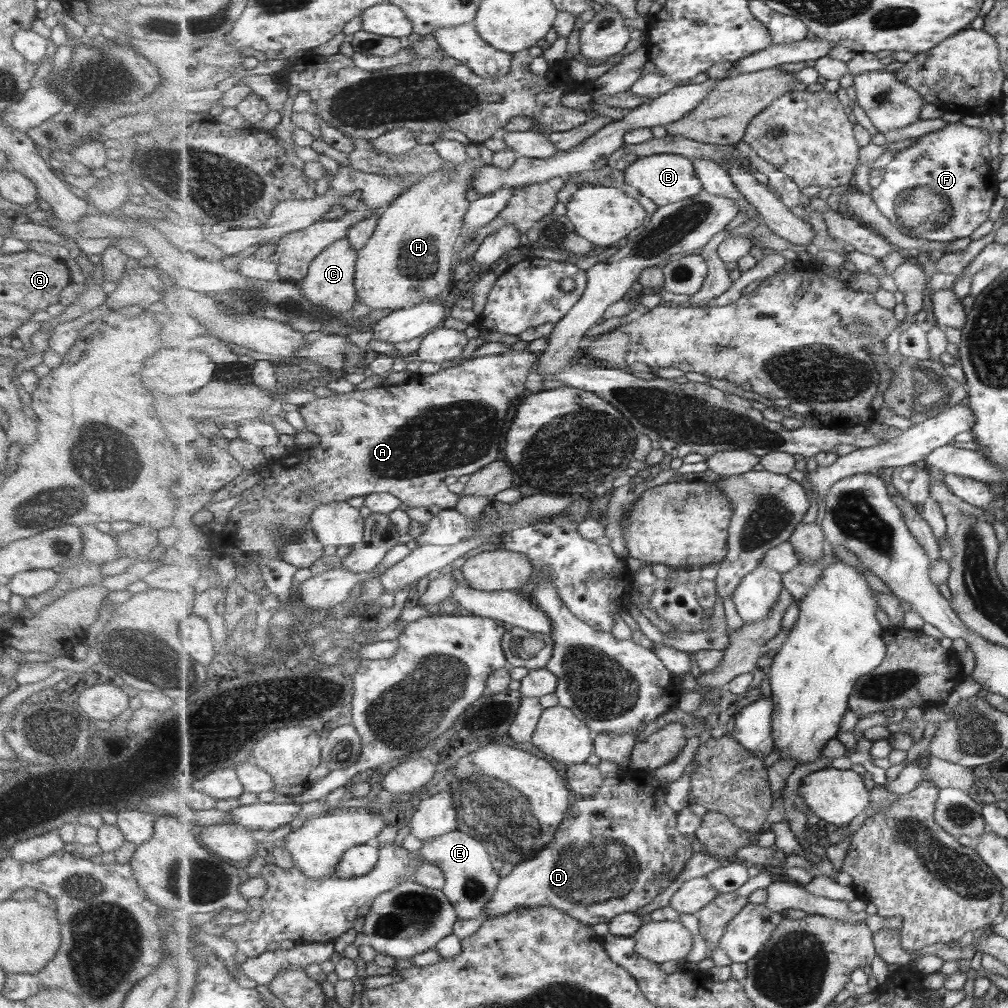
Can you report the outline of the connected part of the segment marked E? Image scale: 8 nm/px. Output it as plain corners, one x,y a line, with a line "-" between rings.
457,828
443,836
436,836
422,842
421,848
417,849
416,853
426,858
427,862
443,869
446,885
442,891
449,897
451,904
456,907
458,918
473,920
484,912
502,879
493,868
493,860
497,857
493,855
484,841

